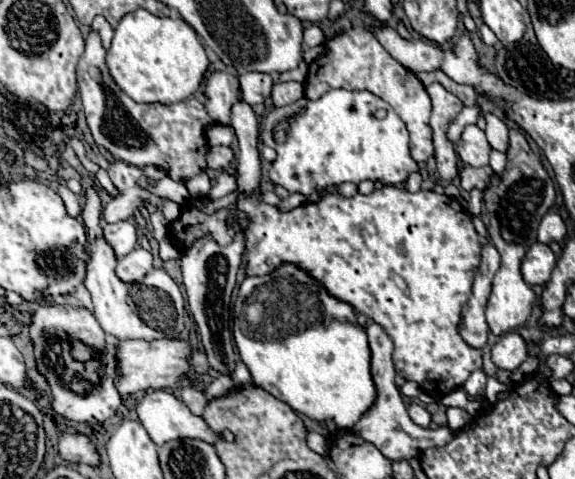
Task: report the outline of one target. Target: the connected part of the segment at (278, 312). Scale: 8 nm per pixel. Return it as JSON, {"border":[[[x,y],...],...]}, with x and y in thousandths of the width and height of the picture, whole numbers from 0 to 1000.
{"border":[[[496,549],[471,574],[426,578],[409,633],[405,704],[419,754],[430,762],[443,804],[496,837],[517,862],[527,862],[548,879],[565,879],[569,871],[579,871],[586,887],[597,887],[597,896],[610,896],[617,879],[631,866],[631,854],[638,854],[638,846],[652,837],[652,804],[645,804],[642,770],[645,733],[638,720],[635,687],[617,674],[617,653],[610,637],[576,620],[555,595],[555,587],[548,587],[541,574],[513,553]]]}

